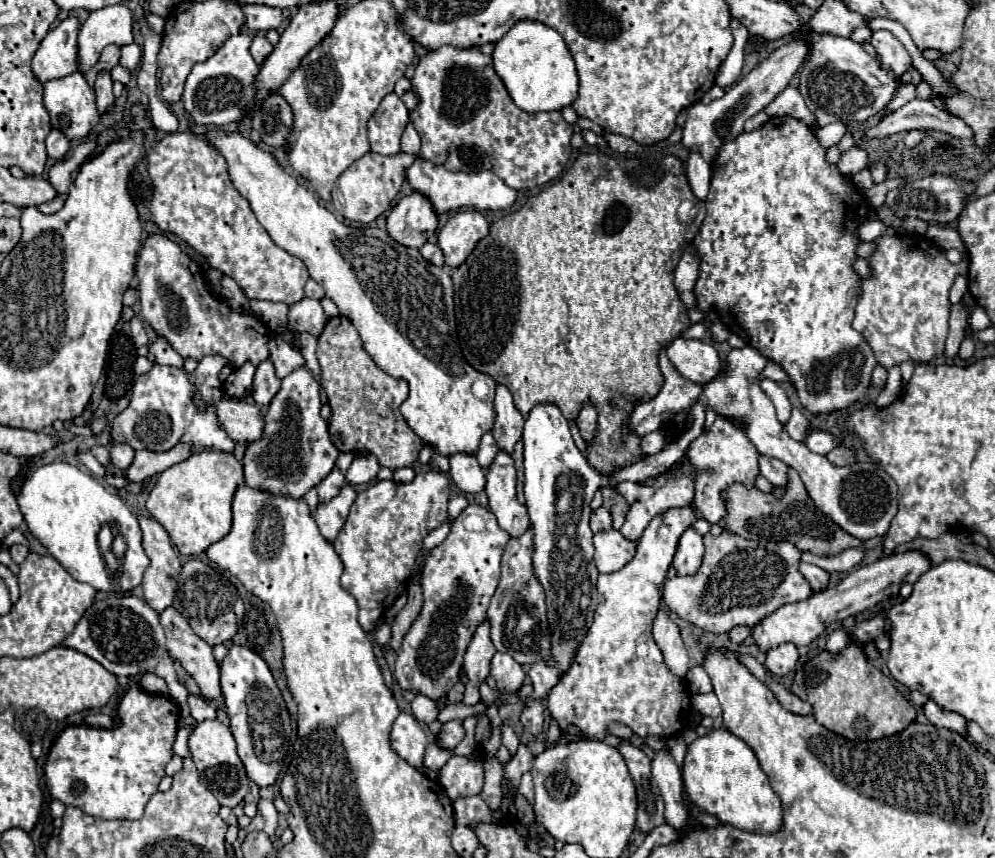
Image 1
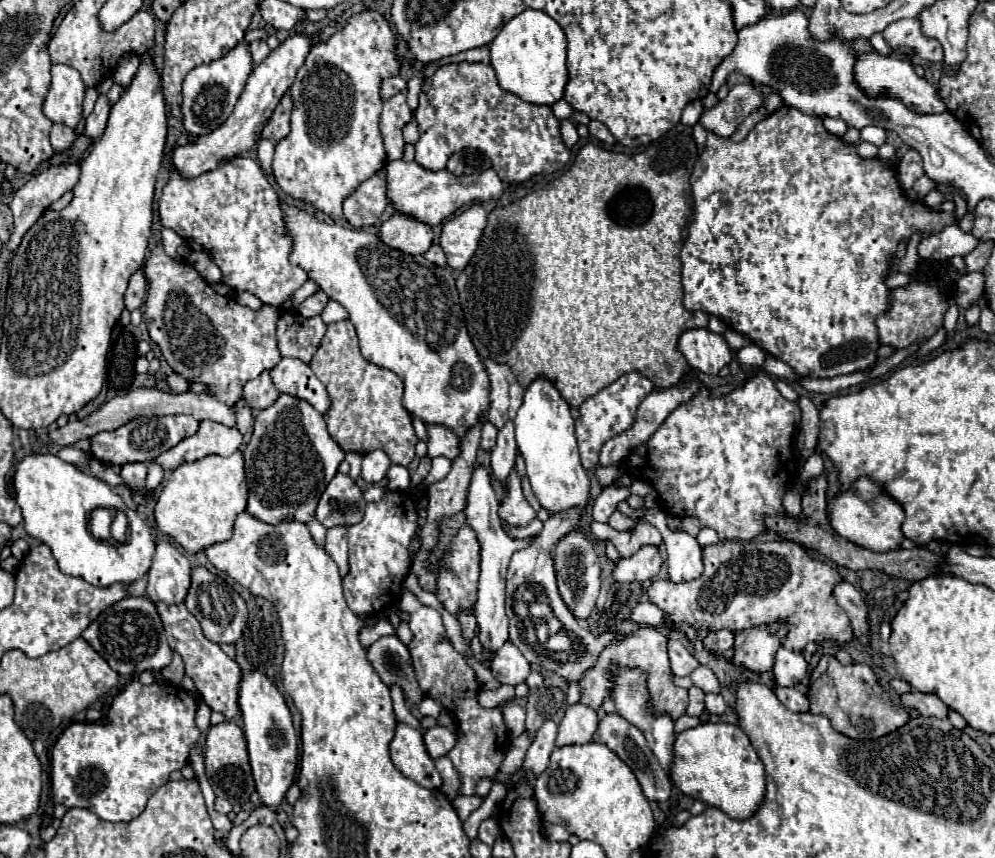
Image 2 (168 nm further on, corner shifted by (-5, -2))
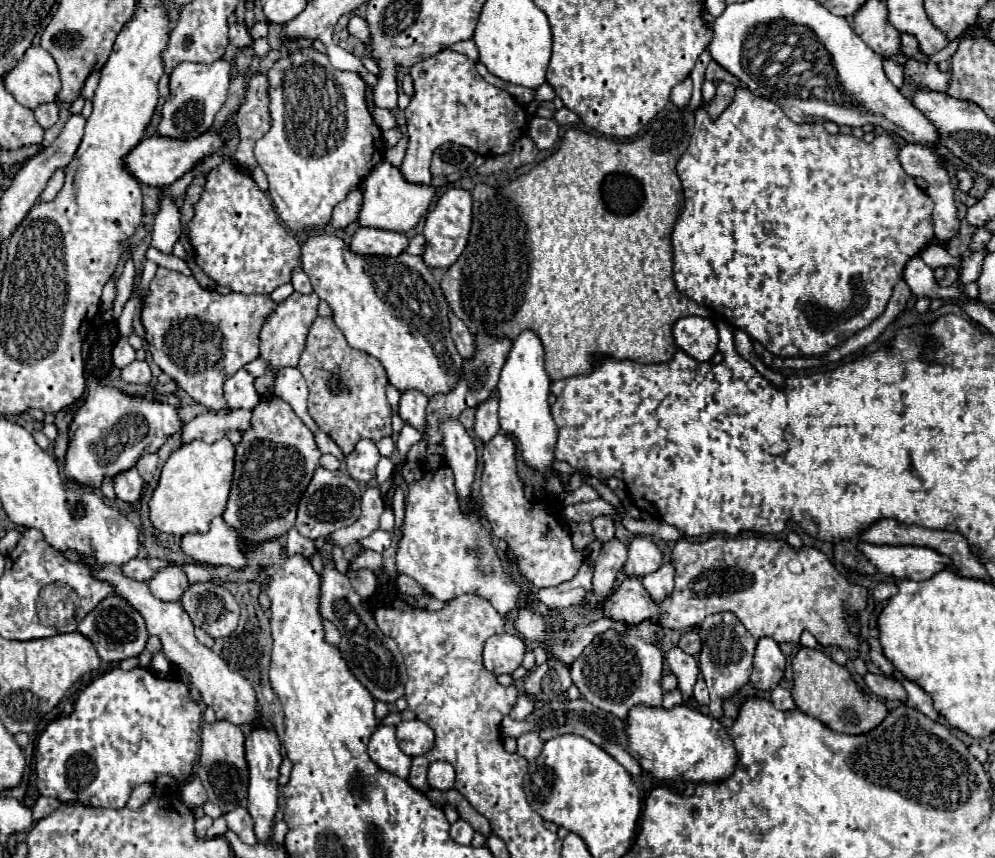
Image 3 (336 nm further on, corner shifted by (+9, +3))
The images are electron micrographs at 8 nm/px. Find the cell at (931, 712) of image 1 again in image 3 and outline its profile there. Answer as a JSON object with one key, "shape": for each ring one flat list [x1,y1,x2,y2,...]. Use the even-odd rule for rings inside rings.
{"shape":[[866,672,864,674,864,682,866,686,880,698,884,700,906,700,906,690,904,686,894,680,894,678,888,678,888,676,882,676,882,674,872,674,872,672]]}

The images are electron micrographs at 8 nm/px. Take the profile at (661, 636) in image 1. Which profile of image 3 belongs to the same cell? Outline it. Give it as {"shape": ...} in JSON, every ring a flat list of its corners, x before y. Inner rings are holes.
{"shape":[[672,648,666,654,666,662,668,662,670,670,674,672,674,676,678,678,678,690,682,692,684,702,688,702,692,698,692,688,698,680,698,672,700,672,694,656,682,652,680,648]]}

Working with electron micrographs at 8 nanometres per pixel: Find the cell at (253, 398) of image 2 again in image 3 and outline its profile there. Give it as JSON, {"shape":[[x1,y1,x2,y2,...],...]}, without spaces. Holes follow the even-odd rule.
{"shape":[[238,370,224,382,224,398,228,402,228,408,254,408,260,398,254,388,254,376,250,376,246,370]]}

